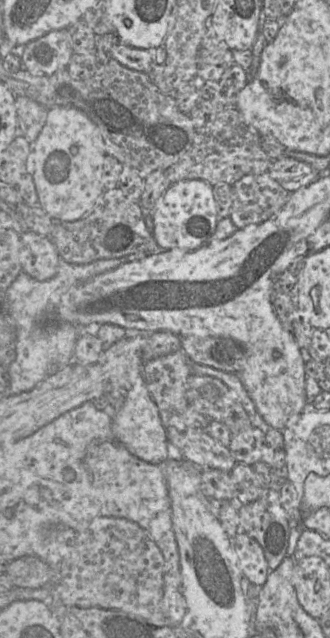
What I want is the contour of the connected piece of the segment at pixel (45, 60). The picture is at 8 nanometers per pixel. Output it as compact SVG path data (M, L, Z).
M68 28L50 31L19 50L23 68L35 76L67 68L73 53Z

